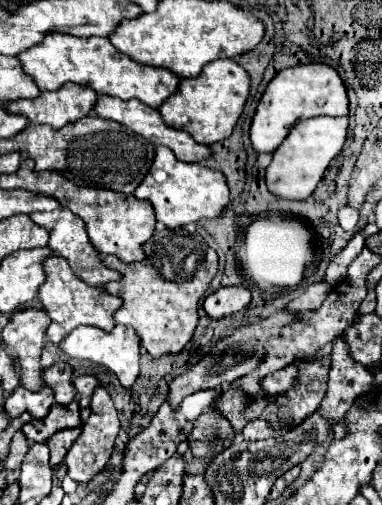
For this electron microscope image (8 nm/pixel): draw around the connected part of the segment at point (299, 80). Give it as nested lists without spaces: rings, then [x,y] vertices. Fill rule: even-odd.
[[[302,64],[278,72],[268,84],[262,100],[258,102],[250,140],[258,154],[274,152],[282,140],[288,136],[294,122],[314,116],[348,116],[348,94],[340,74],[326,64]]]

